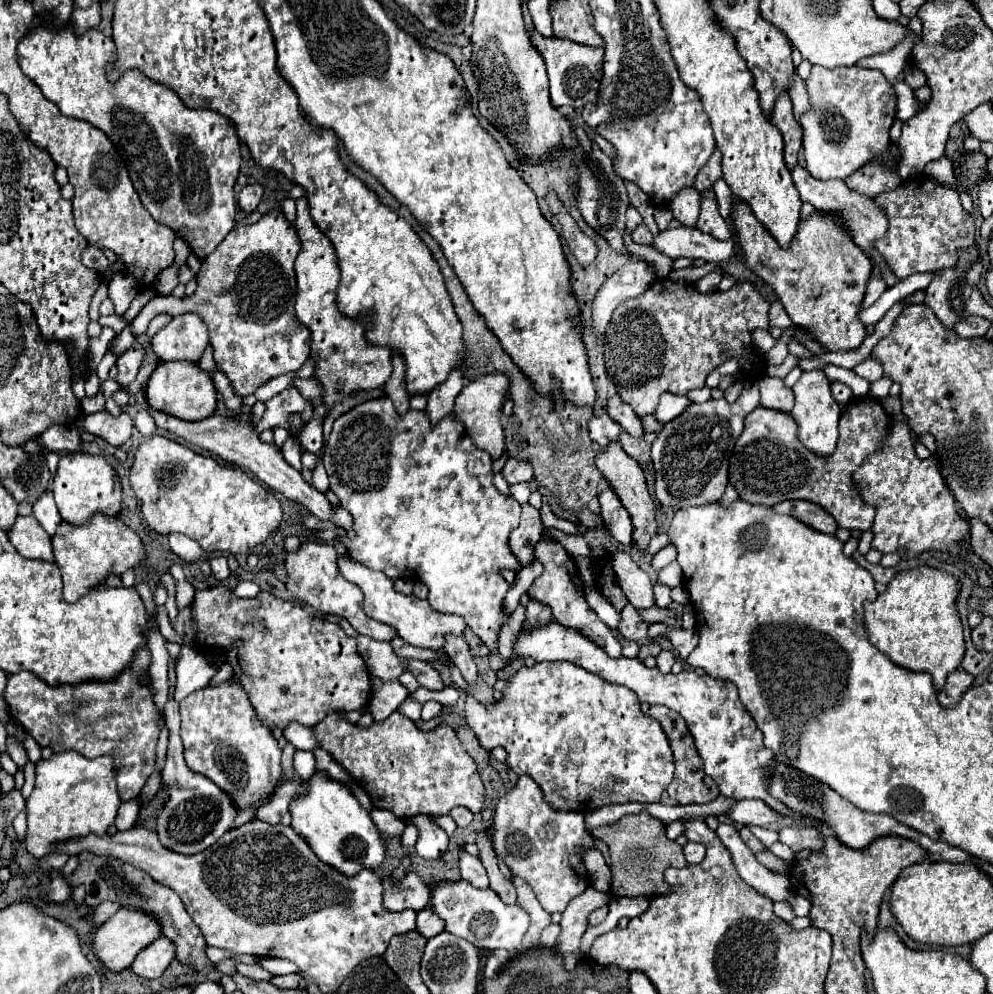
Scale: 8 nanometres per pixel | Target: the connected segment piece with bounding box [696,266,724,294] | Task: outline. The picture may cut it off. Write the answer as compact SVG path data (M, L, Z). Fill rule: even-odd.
M718 266L714 272L710 272L710 274L706 274L704 278L700 278L700 280L696 282L696 288L698 288L700 292L704 292L704 294L714 292L714 290L718 290L718 284L720 284L722 276L724 276L724 272L720 272L720 266Z

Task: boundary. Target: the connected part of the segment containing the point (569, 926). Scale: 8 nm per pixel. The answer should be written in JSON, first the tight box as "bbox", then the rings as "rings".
{"bbox":[560,886,606,968],"rings":[[[592,886],[582,892],[580,896],[576,896],[564,910],[562,914],[562,922],[560,922],[560,954],[564,958],[564,964],[568,968],[576,966],[576,950],[580,946],[580,938],[588,928],[588,914],[600,906],[604,906],[606,894],[594,890]]]}

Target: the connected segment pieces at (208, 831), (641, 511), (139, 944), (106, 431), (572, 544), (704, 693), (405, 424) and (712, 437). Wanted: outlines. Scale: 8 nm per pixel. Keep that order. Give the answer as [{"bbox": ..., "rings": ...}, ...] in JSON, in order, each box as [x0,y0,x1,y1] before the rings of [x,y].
[{"bbox":[158,698,238,854],"rings":[[[168,698],[164,706],[164,720],[170,728],[170,742],[168,742],[168,754],[166,754],[166,766],[162,780],[170,786],[170,802],[164,806],[162,814],[158,816],[158,838],[162,846],[168,850],[174,850],[178,854],[198,854],[206,848],[210,848],[226,830],[232,828],[238,806],[234,806],[234,800],[218,788],[210,778],[192,772],[182,754],[182,740],[178,734],[180,728],[180,714],[178,714],[178,702],[174,698]]]},{"bbox":[596,442,656,550],"rings":[[[610,442],[606,448],[602,448],[598,454],[596,454],[596,468],[604,474],[604,478],[610,482],[610,486],[614,488],[614,492],[618,494],[622,506],[628,510],[630,518],[632,518],[632,524],[634,524],[634,542],[640,550],[646,550],[650,538],[656,534],[656,520],[654,520],[654,514],[656,514],[656,506],[648,494],[648,488],[646,488],[646,480],[644,480],[644,474],[642,474],[642,468],[638,466],[636,460],[632,460],[618,442]]]},{"bbox":[94,908,162,972],"rings":[[[120,908],[110,920],[106,920],[96,936],[94,936],[94,954],[102,960],[102,964],[114,972],[120,972],[124,968],[128,968],[136,954],[150,942],[154,942],[156,938],[162,936],[162,924],[158,918],[154,918],[152,914],[146,914],[140,908]]]},{"bbox":[80,410,132,448],"rings":[[[102,410],[96,414],[84,416],[80,420],[80,424],[86,432],[92,432],[92,434],[104,438],[108,444],[112,444],[116,448],[122,448],[132,436],[132,420],[126,412],[122,412],[118,418],[114,418],[112,414]]]},{"bbox":[550,528,590,558],"rings":[[[550,528],[550,530],[554,532],[556,540],[558,540],[560,544],[564,544],[566,550],[568,550],[574,558],[578,558],[578,556],[588,556],[588,554],[590,554],[590,546],[588,546],[588,542],[584,540],[584,536],[570,536],[570,534],[564,534],[564,532],[556,530],[556,528]]]},{"bbox":[512,622,794,814],"rings":[[[548,622],[532,628],[520,628],[514,646],[512,646],[512,660],[516,658],[534,658],[536,662],[554,662],[554,660],[566,660],[572,662],[588,672],[594,672],[596,676],[604,678],[606,682],[628,686],[636,692],[636,696],[642,702],[650,704],[664,704],[670,710],[676,710],[688,724],[688,730],[692,732],[696,740],[698,754],[704,760],[704,772],[718,784],[718,790],[722,796],[744,800],[744,798],[760,798],[764,800],[772,810],[778,814],[790,814],[794,812],[772,798],[766,790],[766,772],[774,764],[774,754],[764,746],[762,732],[756,728],[754,718],[748,714],[748,710],[742,706],[738,698],[738,690],[732,682],[718,680],[706,676],[696,676],[696,672],[680,672],[680,674],[662,674],[658,668],[648,668],[642,664],[642,660],[634,658],[610,658],[606,650],[584,638],[578,630],[560,626],[558,622]]]},{"bbox":[324,396,520,670],"rings":[[[382,396],[382,398],[376,398],[376,400],[368,400],[368,402],[362,402],[358,406],[354,406],[350,412],[342,414],[336,422],[334,422],[334,428],[330,432],[330,438],[328,438],[328,444],[326,444],[326,450],[324,450],[324,468],[328,472],[328,478],[330,478],[330,488],[332,492],[338,496],[340,504],[352,514],[354,518],[354,540],[348,540],[348,554],[352,558],[356,558],[358,562],[362,562],[364,566],[372,568],[372,570],[380,570],[384,572],[388,578],[396,580],[396,578],[416,578],[418,574],[418,580],[422,580],[430,594],[428,594],[428,602],[434,610],[438,612],[446,612],[446,614],[458,614],[466,620],[466,624],[470,626],[470,630],[490,648],[490,654],[488,654],[488,660],[490,660],[490,668],[492,670],[502,670],[508,662],[498,654],[498,632],[500,628],[508,622],[510,614],[502,610],[502,600],[504,600],[504,594],[508,590],[508,584],[502,576],[502,570],[514,570],[518,572],[520,564],[518,564],[518,558],[514,558],[510,546],[508,546],[508,536],[510,532],[518,526],[518,520],[520,520],[520,504],[508,496],[508,494],[502,494],[492,478],[494,478],[494,472],[492,472],[492,458],[490,454],[486,454],[484,450],[478,450],[474,448],[474,442],[470,440],[468,434],[464,434],[464,426],[462,422],[458,422],[454,418],[454,414],[448,414],[444,416],[436,426],[430,424],[430,418],[424,410],[408,410],[404,416],[400,416],[394,406],[392,406],[392,400],[388,396]]]},{"bbox":[652,382,760,510],"rings":[[[746,382],[744,390],[740,392],[738,400],[734,404],[728,404],[726,400],[708,400],[702,404],[692,402],[680,416],[670,420],[668,424],[662,426],[658,432],[654,444],[652,444],[652,464],[656,470],[656,498],[660,504],[670,506],[674,510],[678,508],[688,508],[688,506],[698,506],[706,502],[718,502],[728,486],[728,460],[734,450],[734,444],[738,436],[744,430],[744,420],[746,416],[760,406],[760,394],[758,394],[758,384],[756,382]]]}]

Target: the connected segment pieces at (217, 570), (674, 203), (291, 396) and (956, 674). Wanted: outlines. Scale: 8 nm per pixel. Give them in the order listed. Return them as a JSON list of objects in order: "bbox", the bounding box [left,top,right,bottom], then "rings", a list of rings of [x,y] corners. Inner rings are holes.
[{"bbox":[210,556,230,580],"rings":[[[214,556],[210,560],[210,568],[212,568],[212,576],[216,580],[224,580],[226,576],[230,576],[230,568],[228,568],[228,562],[224,556]]]},{"bbox":[668,186,700,228],"rings":[[[694,186],[682,188],[668,202],[668,208],[672,210],[674,218],[684,226],[692,226],[692,228],[698,220],[698,206],[700,206],[700,194]]]},{"bbox":[254,386,312,434],"rings":[[[290,386],[284,392],[276,394],[274,398],[266,400],[266,412],[264,412],[262,420],[254,426],[254,430],[260,434],[262,430],[268,430],[268,428],[274,428],[274,426],[288,428],[286,418],[292,412],[302,412],[302,418],[306,418],[306,422],[308,422],[308,418],[312,414],[312,406],[306,400],[302,400],[298,390],[294,390]]]},{"bbox":[938,668,974,706],"rings":[[[956,668],[954,672],[948,674],[948,680],[946,680],[946,686],[944,686],[944,694],[938,694],[938,702],[942,706],[956,706],[956,702],[960,700],[960,696],[966,692],[966,688],[970,688],[974,682],[974,676],[972,674],[966,674],[966,670],[962,668]]]}]

